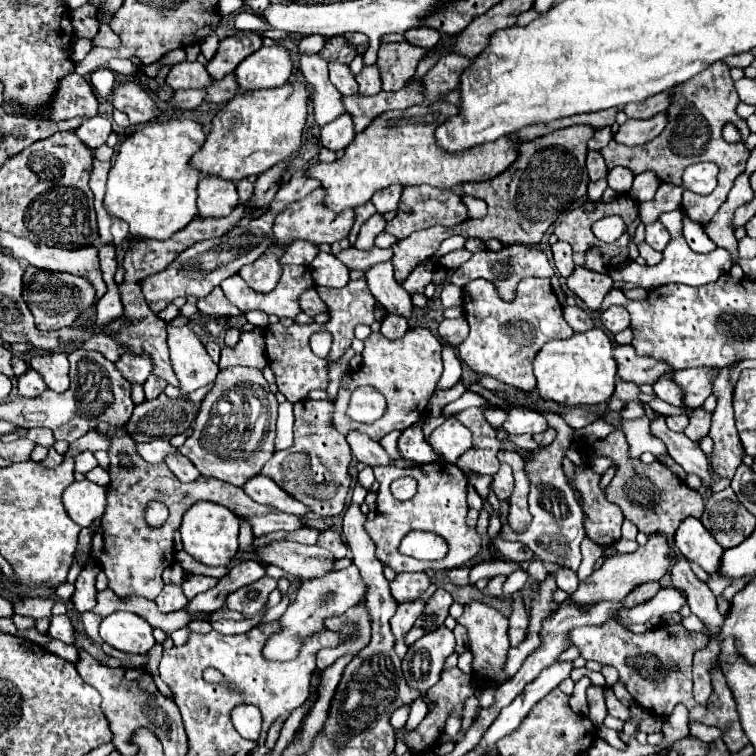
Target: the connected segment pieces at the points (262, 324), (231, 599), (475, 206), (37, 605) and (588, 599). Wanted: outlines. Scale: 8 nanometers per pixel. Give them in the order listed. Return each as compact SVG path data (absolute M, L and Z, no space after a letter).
M252 310L252 312L246 312L244 314L246 320L254 326L254 328L266 328L268 326L268 314L266 312L260 312L260 310Z
M264 576L248 586L242 586L240 590L232 592L226 598L226 608L236 610L240 614L244 614L244 618L254 618L258 616L268 602L268 594L276 588L276 580Z
M464 194L462 200L464 200L466 208L468 208L468 216L470 218L482 218L482 216L486 216L488 210L486 210L486 202L484 200L478 200L478 198L468 196L468 194Z
M26 596L26 598L20 598L20 600L12 602L14 614L30 616L34 620L48 618L52 606L54 606L54 600L50 600L50 598L38 598L38 596Z
M652 534L648 538L648 544L638 548L634 554L616 554L612 558L606 558L598 570L594 570L586 580L580 582L578 590L570 596L570 600L578 606L592 606L600 600L622 602L632 588L636 588L648 580L660 580L674 564L674 556L676 556L676 552L672 552L672 548L666 544L664 536Z

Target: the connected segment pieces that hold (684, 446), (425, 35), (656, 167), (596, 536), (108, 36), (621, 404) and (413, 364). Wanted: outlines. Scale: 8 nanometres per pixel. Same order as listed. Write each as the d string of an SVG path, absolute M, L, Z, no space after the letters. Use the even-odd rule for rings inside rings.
M656 418L650 422L650 432L660 438L666 448L668 454L686 470L686 472L694 472L702 478L702 484L708 488L710 484L710 470L708 470L708 458L706 454L700 450L698 444L694 444L694 440L690 440L686 434L678 434L672 432L664 418Z
M414 28L414 30L408 30L404 34L404 38L408 44L422 46L422 48L434 48L440 40L440 34L432 28Z
M724 62L712 64L710 68L706 68L706 72L700 72L698 76L694 76L694 80L688 80L686 84L680 84L678 88L674 88L670 98L672 98L672 104L668 108L668 124L662 130L662 134L658 134L654 140L650 140L644 146L624 146L616 144L612 140L600 152L602 152L608 168L624 166L624 168L630 168L634 174L652 170L652 172L656 172L656 176L662 182L674 182L674 184L682 184L682 172L686 166L704 162L704 160L714 162L720 168L716 190L708 196L700 196L690 190L684 190L684 200L682 200L682 210L688 214L690 220L694 220L698 224L708 224L714 218L714 214L718 212L718 208L726 202L726 196L728 196L736 176L740 172L744 172L746 160L750 156L750 150L744 146L744 142L728 144L722 138L722 126L726 122L736 124L740 128L740 134L744 140L750 136L750 128L748 128L746 120L736 114L736 106L740 104L740 98L734 90L734 84L730 78L730 68Z
M576 468L576 488L582 492L582 502L586 510L586 534L600 546L610 546L620 540L620 526L624 522L622 510L608 502L604 492L598 488L600 474L592 472L590 468Z
M102 22L102 24L100 24L100 32L98 32L98 36L92 40L92 44L94 44L94 46L104 46L104 48L118 48L120 40L118 40L118 34L114 34L112 28L110 28L106 22Z
M618 380L616 390L614 390L614 394L612 394L610 402L608 402L608 410L622 412L628 402L638 402L638 396L640 396L640 388L636 384Z
M410 328L410 332L406 332L402 340L386 340L380 332L372 332L364 340L362 358L364 358L362 368L350 374L352 380L342 380L342 386L338 390L336 412L334 412L334 426L338 428L338 432L346 434L348 430L358 430L374 440L380 440L392 430L404 430L412 426L426 414L426 404L442 376L442 344L428 328ZM360 386L374 386L386 396L388 410L374 424L354 422L346 416L346 410L342 408L342 400L350 400L352 390Z

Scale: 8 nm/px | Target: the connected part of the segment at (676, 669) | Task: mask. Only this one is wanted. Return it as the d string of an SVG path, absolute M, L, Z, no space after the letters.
M608 620L608 624L602 626L574 626L568 640L580 650L582 658L618 668L620 682L632 698L652 714L664 716L664 712L672 712L676 702L692 702L692 656L706 646L708 636L704 632L688 632L682 624L634 634L614 620Z

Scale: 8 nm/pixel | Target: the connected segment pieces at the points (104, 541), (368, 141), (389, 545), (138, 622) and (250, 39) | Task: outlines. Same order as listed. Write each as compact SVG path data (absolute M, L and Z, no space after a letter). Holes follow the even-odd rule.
M101 422L98 425L98 432L110 440L110 448L108 448L110 484L108 484L108 508L100 520L100 532L96 532L92 538L90 554L108 576L108 588L114 590L114 594L118 596L144 596L154 600L160 594L160 590L164 588L162 572L164 568L174 564L174 554L176 554L174 532L180 528L182 514L200 500L210 500L230 508L236 516L244 518L252 526L254 536L270 534L276 530L296 530L302 526L302 518L284 514L272 506L258 504L250 496L246 496L242 488L234 488L234 484L222 484L222 480L214 480L214 478L200 478L190 484L184 484L170 472L170 468L166 468L166 462L146 464L146 460L138 456L136 440L128 434L126 426L116 428ZM120 452L126 452L134 460L132 470L126 470L118 464ZM148 500L160 500L168 506L170 516L164 526L150 528L144 522L142 514Z
M434 102L426 106L410 106L406 110L390 110L376 116L356 138L346 146L344 156L334 162L314 162L304 172L320 180L326 192L324 204L332 212L344 212L346 208L358 208L366 204L380 188L398 186L436 186L452 190L466 182L486 182L502 174L510 162L518 156L518 142L510 138L498 138L490 144L480 144L458 154L446 154L434 144L434 128L448 116L456 114L456 106L450 102Z
M430 462L412 468L396 468L396 466L378 466L374 468L374 476L380 482L378 490L378 510L376 518L364 524L366 532L376 544L376 556L382 564L394 568L394 572L426 572L426 570L450 570L472 564L482 548L482 540L476 530L468 530L466 514L468 514L468 478L456 464L446 462ZM412 476L418 482L418 492L414 498L402 502L396 500L390 492L390 484L396 478ZM412 530L426 530L442 536L448 544L448 554L442 560L424 562L412 556L404 556L398 552L402 538Z
M132 612L106 616L100 624L100 636L106 644L130 654L146 654L156 644L150 624Z
M240 32L236 36L224 38L220 42L218 52L214 54L214 58L206 64L208 74L214 80L224 78L226 74L234 72L234 68L252 52L256 52L262 46L262 38L256 32Z

